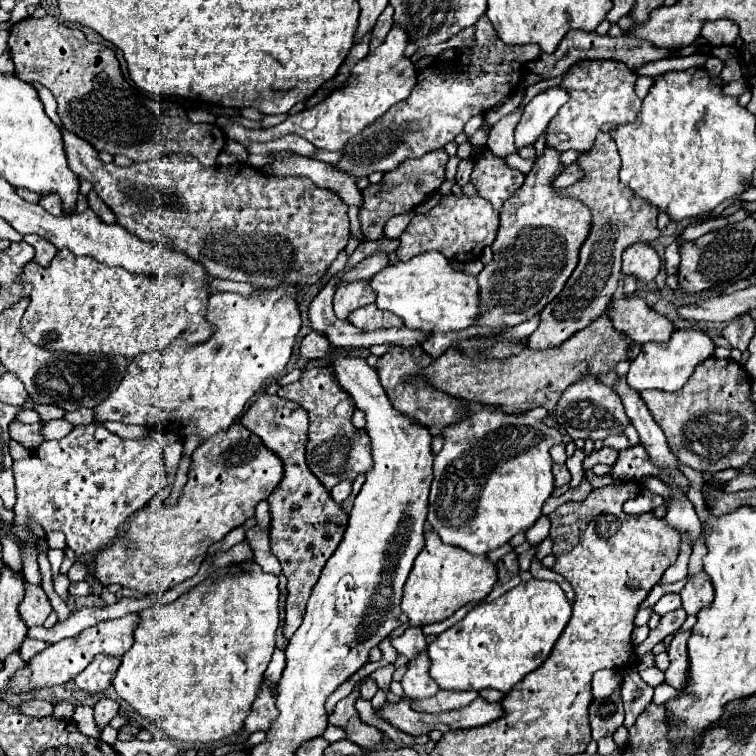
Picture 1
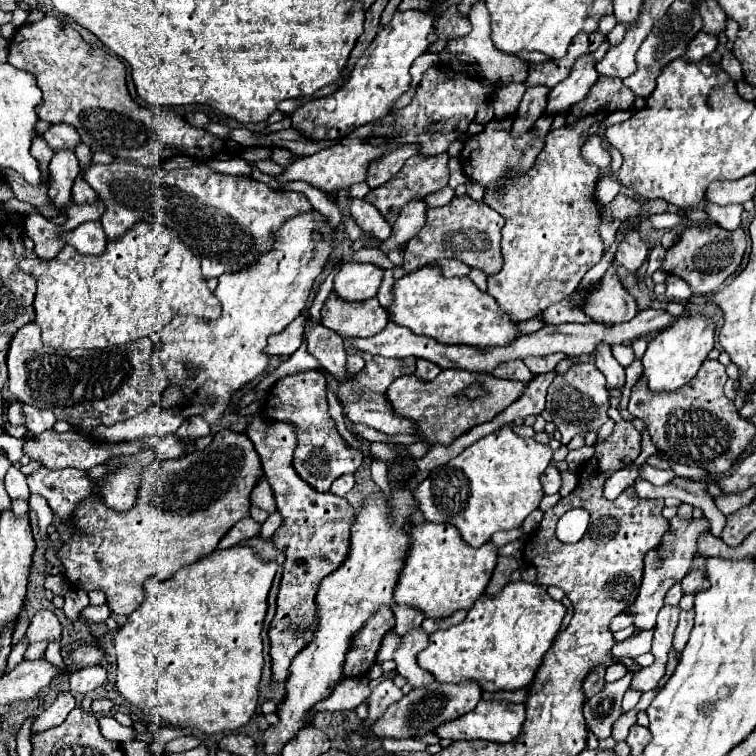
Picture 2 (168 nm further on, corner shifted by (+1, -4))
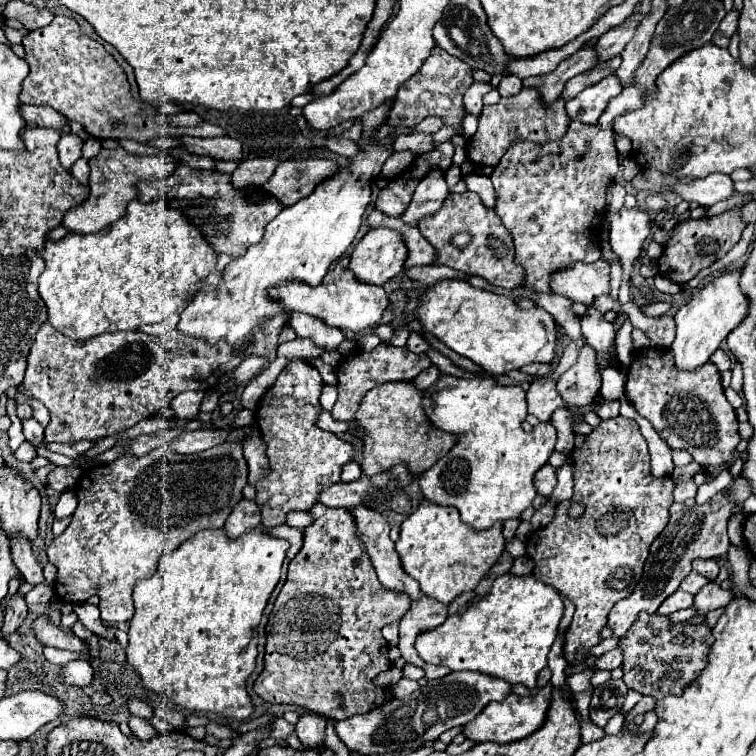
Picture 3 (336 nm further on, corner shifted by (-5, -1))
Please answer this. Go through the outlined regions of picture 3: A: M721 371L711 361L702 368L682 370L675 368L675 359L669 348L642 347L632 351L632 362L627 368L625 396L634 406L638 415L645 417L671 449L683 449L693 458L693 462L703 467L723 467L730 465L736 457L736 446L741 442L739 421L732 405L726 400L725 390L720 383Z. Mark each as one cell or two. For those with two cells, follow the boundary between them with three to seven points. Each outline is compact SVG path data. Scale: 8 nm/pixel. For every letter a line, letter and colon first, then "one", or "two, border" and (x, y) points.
A: one

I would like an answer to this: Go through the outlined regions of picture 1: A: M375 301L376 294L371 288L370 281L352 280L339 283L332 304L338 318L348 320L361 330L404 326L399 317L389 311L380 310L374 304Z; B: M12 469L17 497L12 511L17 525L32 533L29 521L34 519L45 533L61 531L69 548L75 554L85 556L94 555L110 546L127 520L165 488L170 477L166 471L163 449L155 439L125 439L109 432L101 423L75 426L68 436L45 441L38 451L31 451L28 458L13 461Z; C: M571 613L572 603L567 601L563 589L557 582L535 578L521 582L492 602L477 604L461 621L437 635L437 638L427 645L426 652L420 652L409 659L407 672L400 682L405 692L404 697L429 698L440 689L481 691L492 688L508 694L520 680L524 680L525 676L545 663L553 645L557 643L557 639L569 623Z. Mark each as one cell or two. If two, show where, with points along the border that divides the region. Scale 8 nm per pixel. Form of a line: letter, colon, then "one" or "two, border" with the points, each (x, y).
A: two, border (373, 303), (357, 307), (347, 317), (348, 319)
B: one
C: two, border (426, 652), (429, 660), (428, 672), (440, 688)

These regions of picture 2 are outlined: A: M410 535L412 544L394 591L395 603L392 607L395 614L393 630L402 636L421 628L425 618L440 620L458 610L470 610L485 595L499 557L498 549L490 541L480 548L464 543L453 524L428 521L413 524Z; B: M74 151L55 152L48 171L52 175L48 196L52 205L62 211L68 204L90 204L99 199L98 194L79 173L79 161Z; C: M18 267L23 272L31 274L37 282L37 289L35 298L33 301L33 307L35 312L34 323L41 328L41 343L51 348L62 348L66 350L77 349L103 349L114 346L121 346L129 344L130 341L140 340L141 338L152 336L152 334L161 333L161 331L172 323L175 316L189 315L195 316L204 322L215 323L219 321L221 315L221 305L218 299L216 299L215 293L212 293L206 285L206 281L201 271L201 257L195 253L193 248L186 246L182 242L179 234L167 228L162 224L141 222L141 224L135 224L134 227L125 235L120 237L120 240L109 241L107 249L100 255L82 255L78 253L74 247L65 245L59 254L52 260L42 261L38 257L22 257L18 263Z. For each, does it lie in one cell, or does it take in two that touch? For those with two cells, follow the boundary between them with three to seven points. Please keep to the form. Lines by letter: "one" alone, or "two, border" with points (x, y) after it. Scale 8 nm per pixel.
A: two, border (395, 603), (415, 607), (425, 617)
B: two, border (79, 175), (73, 181), (71, 187), (72, 202)
C: one

